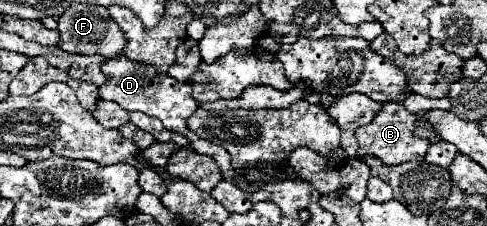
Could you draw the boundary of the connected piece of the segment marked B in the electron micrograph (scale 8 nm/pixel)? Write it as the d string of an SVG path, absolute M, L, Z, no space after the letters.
M384 102L382 106L384 108L380 110L380 114L376 114L376 118L370 124L360 126L356 130L356 138L360 144L358 158L362 158L364 154L370 152L390 166L400 164L400 162L408 162L408 160L424 160L424 154L426 154L430 142L426 138L420 138L414 134L418 116L410 114L402 102Z

